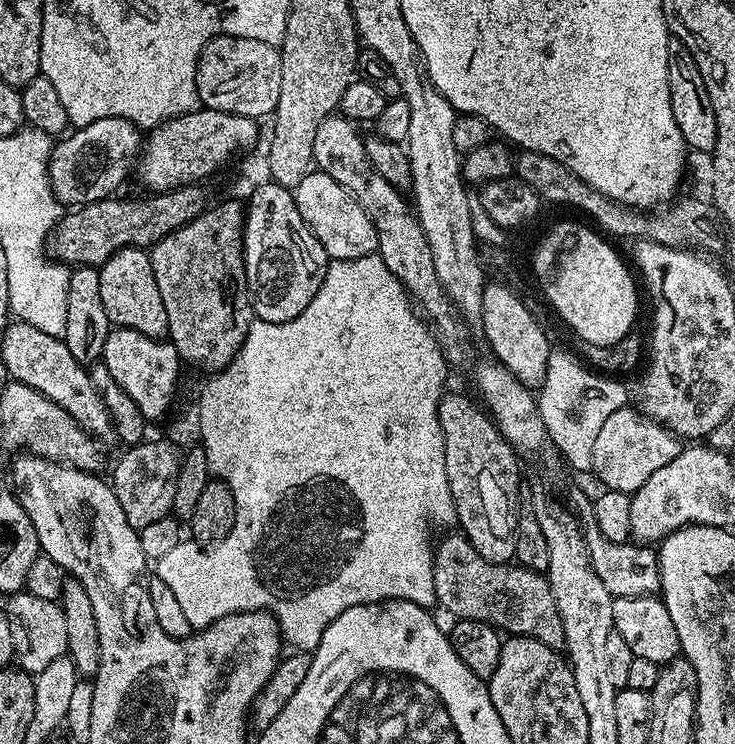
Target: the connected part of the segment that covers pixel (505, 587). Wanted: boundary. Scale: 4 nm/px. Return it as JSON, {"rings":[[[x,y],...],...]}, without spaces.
{"rings":[[[463,534],[446,537],[437,548],[435,545],[431,557],[436,604],[444,607],[452,618],[486,622],[508,636],[532,636],[557,650],[565,647],[564,627],[560,621],[556,595],[546,584],[545,577],[541,573],[535,572],[533,568],[525,568],[516,562],[507,564],[490,562],[486,558],[482,558],[482,554],[478,554],[478,550],[474,550],[468,537]]]}

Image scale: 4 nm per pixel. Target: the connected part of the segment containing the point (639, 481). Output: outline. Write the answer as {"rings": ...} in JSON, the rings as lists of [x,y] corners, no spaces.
{"rings":[[[632,407],[614,410],[614,414],[610,414],[606,422],[602,422],[602,430],[598,430],[592,455],[594,476],[604,483],[603,487],[629,494],[636,492],[652,474],[673,461],[682,451],[682,444],[676,441],[674,433],[663,428],[663,423],[655,424],[650,417],[640,416],[639,410]]]}

